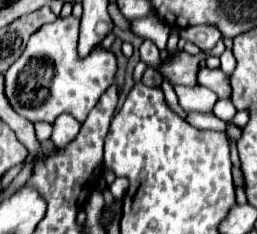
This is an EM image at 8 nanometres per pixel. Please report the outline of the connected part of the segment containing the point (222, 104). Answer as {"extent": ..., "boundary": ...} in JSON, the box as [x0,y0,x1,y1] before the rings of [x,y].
{"extent":[213,99,237,122],"boundary":[[[219,99],[215,106],[214,106],[214,110],[213,113],[221,120],[223,120],[224,122],[229,122],[233,119],[233,117],[235,116],[237,110],[236,108],[233,106],[233,103],[231,102],[231,100],[228,99]]]}

